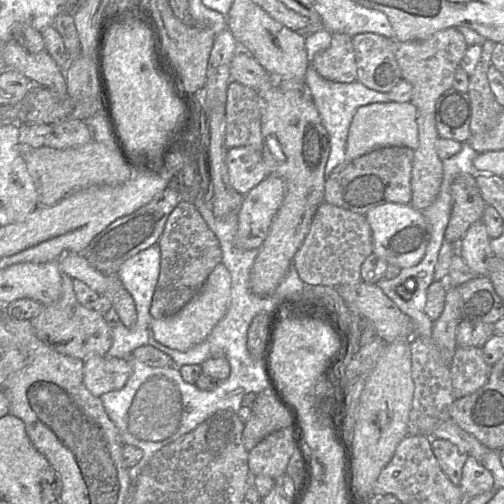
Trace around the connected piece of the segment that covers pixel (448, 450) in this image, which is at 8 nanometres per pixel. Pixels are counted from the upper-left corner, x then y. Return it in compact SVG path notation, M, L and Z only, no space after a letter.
M431 439L431 446L442 471L453 484L459 485L469 456L449 440Z

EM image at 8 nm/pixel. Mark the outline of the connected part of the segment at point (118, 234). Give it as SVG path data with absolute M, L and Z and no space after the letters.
M178 185L167 187L146 205L128 216L117 219L99 233L82 253L88 263L105 276L117 275L120 266L139 252L158 244L167 218L182 201L183 194Z

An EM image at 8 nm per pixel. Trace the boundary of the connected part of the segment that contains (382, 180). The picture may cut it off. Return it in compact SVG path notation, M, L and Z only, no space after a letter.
M391 146L373 150L349 161L342 171L330 174L324 181L324 202L363 215L387 202L410 204L413 157L412 149Z

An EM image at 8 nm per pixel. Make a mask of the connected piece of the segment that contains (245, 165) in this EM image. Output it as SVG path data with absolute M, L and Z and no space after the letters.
M246 146L230 148L226 164L232 187L243 196L268 176L261 150Z

